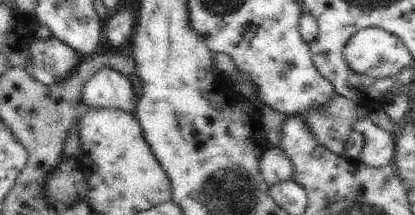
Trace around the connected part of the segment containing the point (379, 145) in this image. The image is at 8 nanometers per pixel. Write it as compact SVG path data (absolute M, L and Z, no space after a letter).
M367 118L356 120L352 126L365 138L364 150L360 154L360 161L371 167L385 167L394 163L396 144L394 135L384 131Z

